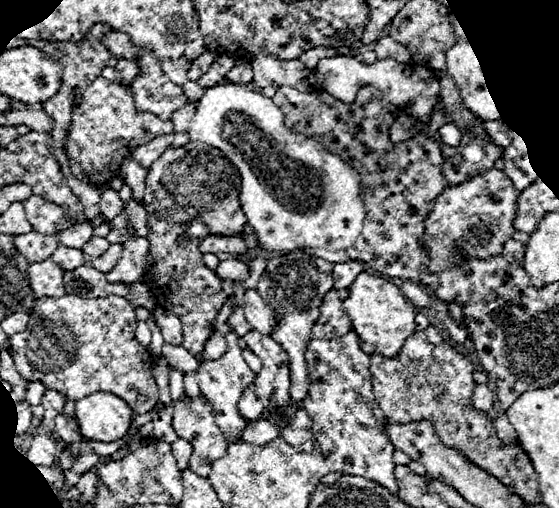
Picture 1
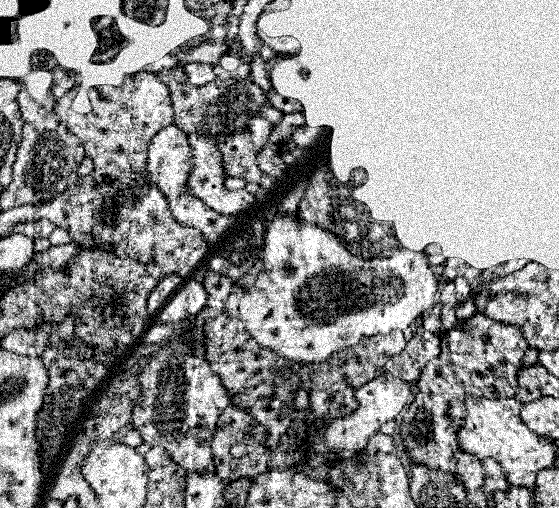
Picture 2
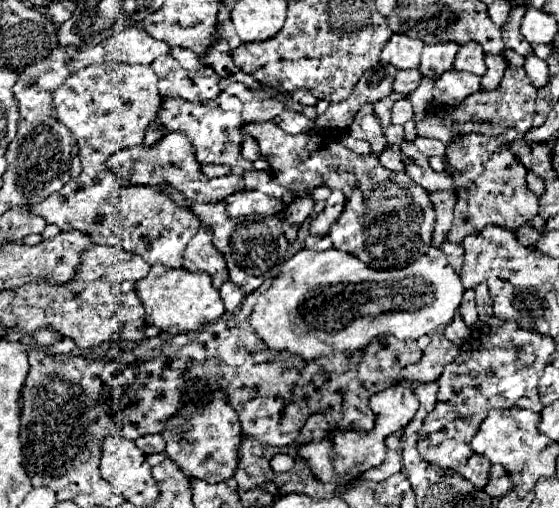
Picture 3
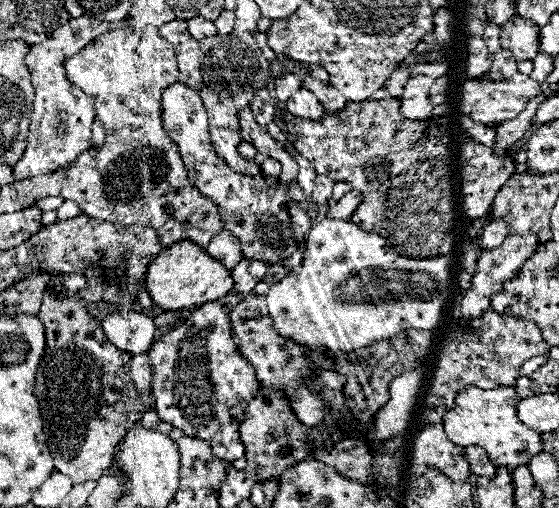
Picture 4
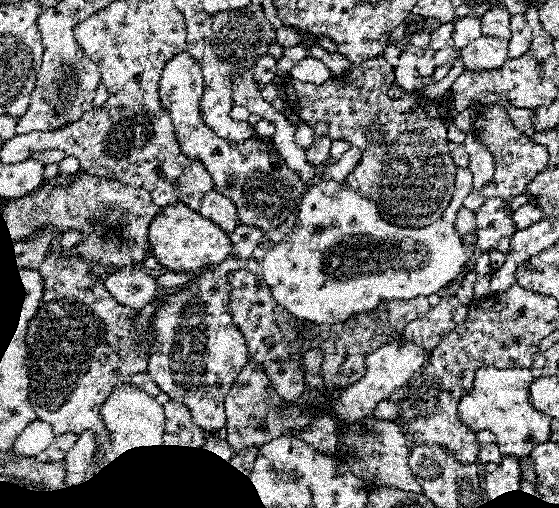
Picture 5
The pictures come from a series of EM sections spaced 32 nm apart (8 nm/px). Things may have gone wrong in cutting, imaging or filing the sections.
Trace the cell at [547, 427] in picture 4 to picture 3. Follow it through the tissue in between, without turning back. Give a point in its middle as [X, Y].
[558, 421]

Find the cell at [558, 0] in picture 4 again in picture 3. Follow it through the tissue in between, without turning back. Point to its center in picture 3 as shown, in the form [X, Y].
[537, 27]

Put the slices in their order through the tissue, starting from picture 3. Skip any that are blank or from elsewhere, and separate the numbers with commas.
3, 1, 2, 5, 4

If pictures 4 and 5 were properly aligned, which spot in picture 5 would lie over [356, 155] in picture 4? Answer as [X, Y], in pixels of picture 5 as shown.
[356, 114]

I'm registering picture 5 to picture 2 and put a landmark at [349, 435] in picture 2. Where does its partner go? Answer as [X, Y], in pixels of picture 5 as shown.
[358, 403]

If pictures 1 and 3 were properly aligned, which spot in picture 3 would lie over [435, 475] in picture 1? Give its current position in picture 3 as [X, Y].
[16, 249]

